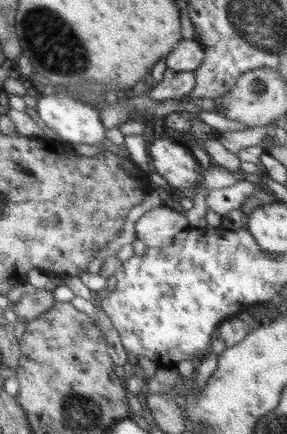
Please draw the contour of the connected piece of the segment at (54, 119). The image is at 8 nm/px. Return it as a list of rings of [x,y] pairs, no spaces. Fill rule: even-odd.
[[[67,95],[38,96],[37,107],[34,108],[39,113],[39,118],[53,129],[61,140],[74,144],[98,144],[106,138],[105,126],[101,123],[100,111],[92,104],[75,100]]]

